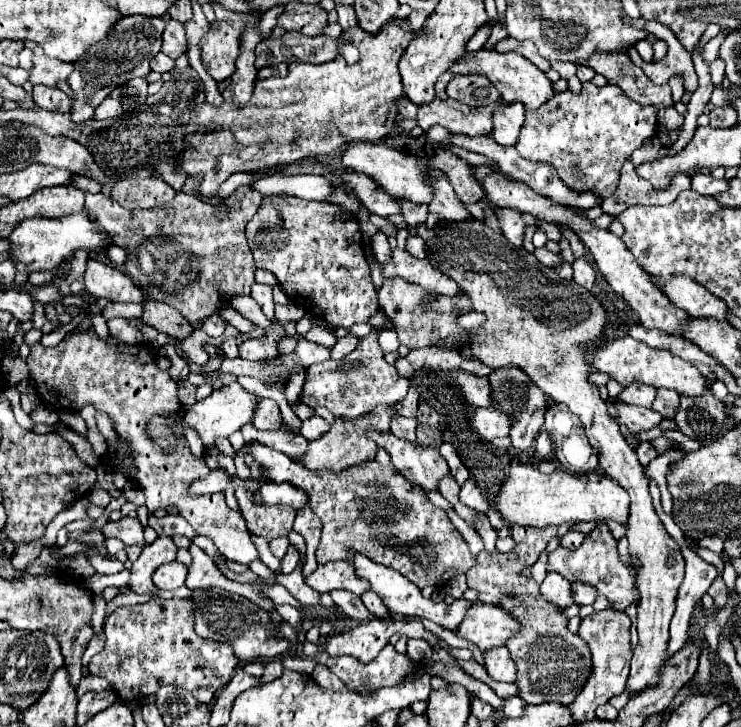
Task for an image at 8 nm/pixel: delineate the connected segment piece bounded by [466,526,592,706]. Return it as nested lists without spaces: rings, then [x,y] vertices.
[[[516,526],[512,528],[512,538],[514,548],[506,554],[486,550],[478,554],[476,566],[466,572],[468,588],[478,592],[480,602],[504,608],[508,614],[520,620],[520,632],[510,636],[506,644],[518,668],[514,682],[518,686],[518,696],[528,704],[562,702],[568,706],[572,700],[576,700],[578,692],[590,676],[592,660],[588,644],[568,630],[568,618],[562,614],[562,610],[542,598],[538,582],[522,574],[524,568],[532,568],[532,564],[538,560],[550,538],[554,538],[554,530]]]

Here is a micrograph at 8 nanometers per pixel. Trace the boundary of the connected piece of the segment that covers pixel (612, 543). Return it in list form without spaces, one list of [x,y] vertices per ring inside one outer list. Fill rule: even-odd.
[[[598,524],[594,528],[594,532],[584,540],[584,544],[576,550],[568,550],[564,546],[558,546],[554,552],[550,552],[548,556],[548,570],[562,574],[564,578],[568,578],[570,582],[582,580],[586,584],[592,584],[598,594],[606,596],[608,602],[616,608],[616,610],[624,610],[626,606],[634,604],[634,600],[638,598],[636,592],[636,568],[626,568],[616,552],[616,544],[618,540],[612,538],[608,526]]]

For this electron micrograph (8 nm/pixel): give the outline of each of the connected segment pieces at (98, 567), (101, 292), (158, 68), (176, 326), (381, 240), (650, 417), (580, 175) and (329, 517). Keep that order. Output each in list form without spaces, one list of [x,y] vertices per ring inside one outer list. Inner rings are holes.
[[[90,556],[88,562],[92,562],[92,566],[98,574],[116,574],[116,572],[124,570],[124,564],[120,560],[108,560],[104,556]]]
[[[88,260],[84,282],[88,292],[96,298],[110,298],[112,302],[142,302],[144,300],[140,288],[136,288],[136,284],[126,274],[98,260]]]
[[[158,52],[158,54],[156,54],[152,60],[150,60],[150,68],[152,68],[154,72],[164,74],[164,72],[170,72],[170,70],[174,68],[174,60],[172,60],[172,58],[168,58],[166,54]]]
[[[146,300],[140,320],[144,324],[156,328],[158,332],[164,332],[164,334],[176,338],[176,340],[184,340],[194,330],[192,324],[188,320],[184,320],[184,316],[180,316],[180,312],[176,312],[176,308],[170,308],[164,302]]]
[[[384,232],[374,234],[374,238],[372,238],[372,250],[374,250],[378,262],[384,264],[384,258],[390,256],[390,244],[388,244],[388,238],[386,238]]]
[[[616,402],[616,408],[618,408],[618,422],[628,426],[630,432],[638,434],[638,432],[644,432],[644,430],[650,430],[650,428],[656,428],[660,426],[660,422],[664,420],[656,410],[652,408],[640,408],[640,406],[632,406],[632,404],[622,404],[622,402]]]
[[[590,81],[582,84],[580,94],[570,90],[560,92],[540,110],[526,112],[526,124],[520,132],[516,150],[528,160],[552,164],[570,190],[594,192],[602,198],[612,196],[618,186],[622,164],[644,144],[644,140],[656,136],[658,108],[620,98],[612,106],[606,106],[606,112],[608,118],[602,122],[598,116],[598,86]]]
[[[262,444],[244,446],[242,452],[254,456],[274,482],[290,482],[308,492],[310,506],[322,520],[322,540],[316,550],[318,564],[338,558],[348,560],[348,552],[360,552],[372,562],[404,574],[418,588],[444,588],[444,546],[468,546],[446,512],[434,506],[422,488],[408,484],[392,464],[382,466],[372,460],[338,474],[316,474]]]

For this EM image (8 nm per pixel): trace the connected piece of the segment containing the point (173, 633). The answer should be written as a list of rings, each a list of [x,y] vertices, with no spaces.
[[[152,598],[146,604],[122,606],[106,620],[104,634],[106,646],[90,660],[88,668],[90,674],[106,678],[114,694],[124,702],[138,702],[158,688],[174,684],[190,690],[196,700],[210,704],[240,666],[230,644],[196,636],[190,600]]]

